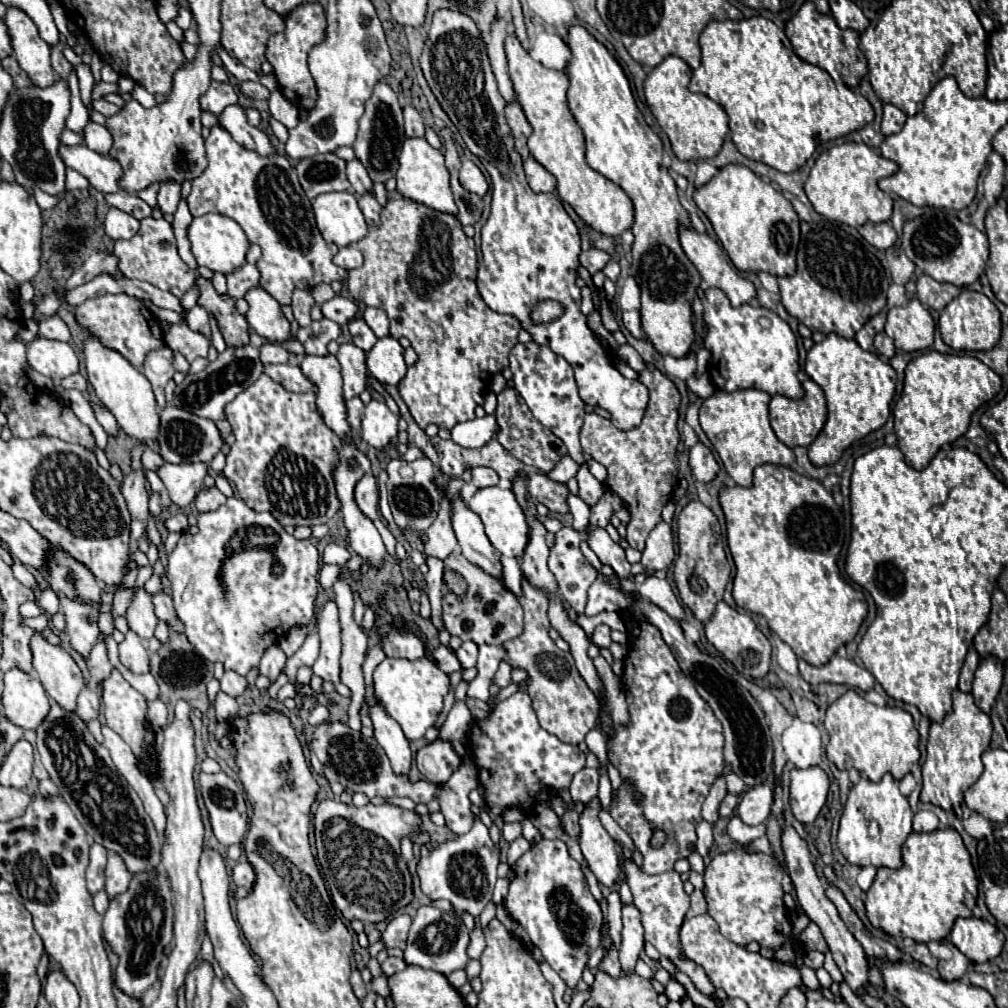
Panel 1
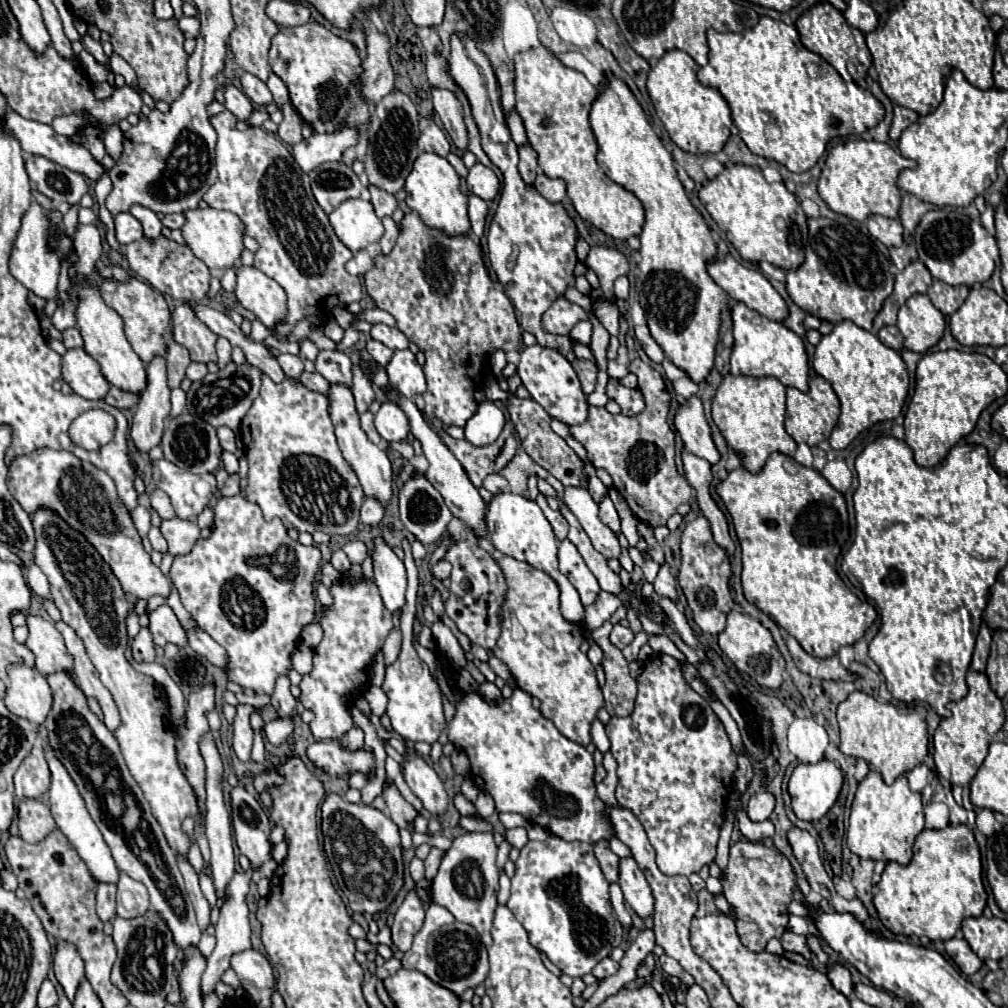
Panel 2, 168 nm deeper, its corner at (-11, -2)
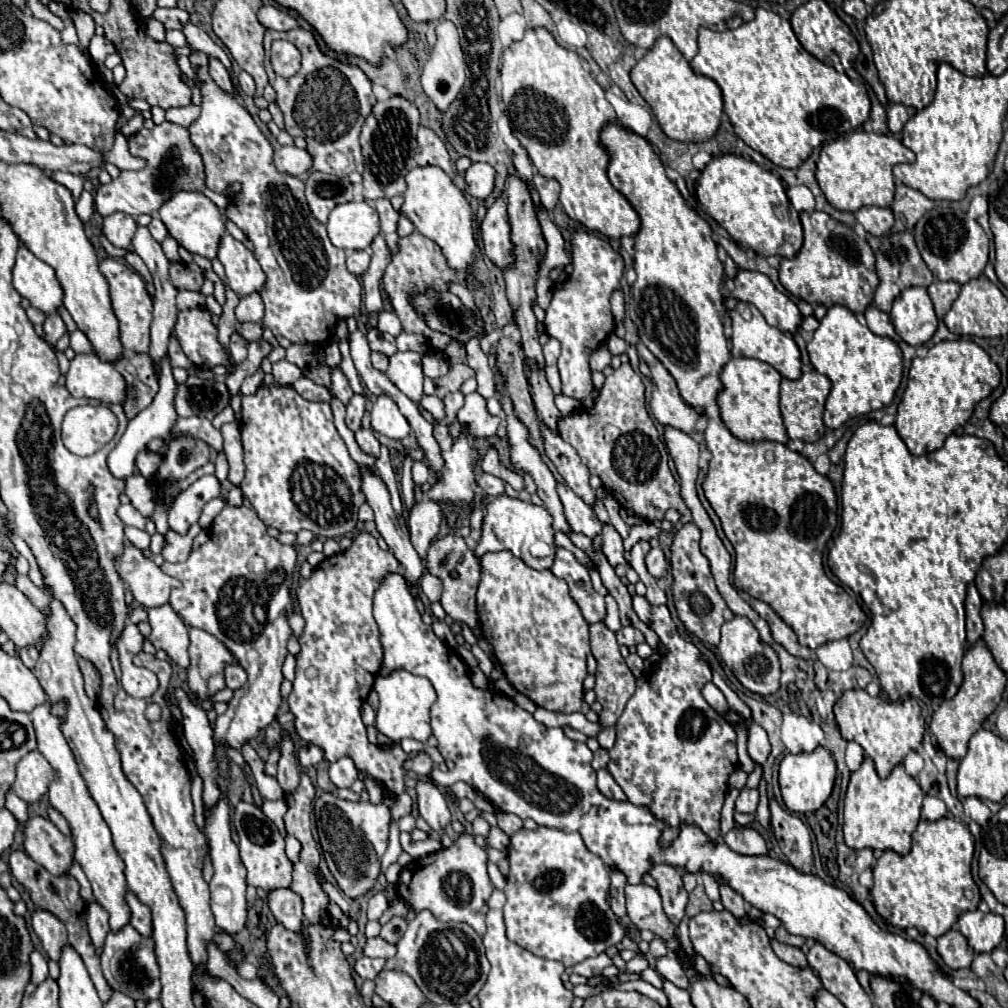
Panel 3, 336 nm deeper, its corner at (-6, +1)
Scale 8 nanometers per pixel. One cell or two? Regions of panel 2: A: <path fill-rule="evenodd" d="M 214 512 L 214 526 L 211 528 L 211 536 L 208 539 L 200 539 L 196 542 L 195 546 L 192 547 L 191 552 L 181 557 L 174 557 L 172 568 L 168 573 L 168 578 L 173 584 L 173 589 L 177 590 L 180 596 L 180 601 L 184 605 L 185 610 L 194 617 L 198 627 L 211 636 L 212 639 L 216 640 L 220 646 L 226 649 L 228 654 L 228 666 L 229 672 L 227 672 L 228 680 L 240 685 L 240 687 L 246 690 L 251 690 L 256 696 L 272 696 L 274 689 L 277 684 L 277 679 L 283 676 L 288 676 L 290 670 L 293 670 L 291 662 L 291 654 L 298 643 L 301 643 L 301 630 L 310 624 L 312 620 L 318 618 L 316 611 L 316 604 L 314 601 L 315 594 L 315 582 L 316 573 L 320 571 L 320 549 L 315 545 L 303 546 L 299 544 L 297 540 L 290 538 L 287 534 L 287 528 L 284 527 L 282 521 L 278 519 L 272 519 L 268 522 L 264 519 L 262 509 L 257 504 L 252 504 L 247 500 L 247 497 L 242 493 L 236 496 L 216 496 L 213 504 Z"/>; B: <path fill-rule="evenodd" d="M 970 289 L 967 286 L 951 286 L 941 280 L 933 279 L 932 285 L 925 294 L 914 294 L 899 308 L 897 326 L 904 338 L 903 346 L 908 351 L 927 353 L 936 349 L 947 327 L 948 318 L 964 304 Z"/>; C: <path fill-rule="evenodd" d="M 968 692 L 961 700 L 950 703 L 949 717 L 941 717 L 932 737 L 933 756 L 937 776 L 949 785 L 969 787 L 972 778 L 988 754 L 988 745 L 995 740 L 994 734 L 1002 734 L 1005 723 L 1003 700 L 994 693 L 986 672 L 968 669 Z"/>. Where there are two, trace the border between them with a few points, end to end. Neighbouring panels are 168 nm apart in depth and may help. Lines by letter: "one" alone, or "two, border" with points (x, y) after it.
A: one
B: two, border (927, 293), (929, 300), (947, 318)
C: one

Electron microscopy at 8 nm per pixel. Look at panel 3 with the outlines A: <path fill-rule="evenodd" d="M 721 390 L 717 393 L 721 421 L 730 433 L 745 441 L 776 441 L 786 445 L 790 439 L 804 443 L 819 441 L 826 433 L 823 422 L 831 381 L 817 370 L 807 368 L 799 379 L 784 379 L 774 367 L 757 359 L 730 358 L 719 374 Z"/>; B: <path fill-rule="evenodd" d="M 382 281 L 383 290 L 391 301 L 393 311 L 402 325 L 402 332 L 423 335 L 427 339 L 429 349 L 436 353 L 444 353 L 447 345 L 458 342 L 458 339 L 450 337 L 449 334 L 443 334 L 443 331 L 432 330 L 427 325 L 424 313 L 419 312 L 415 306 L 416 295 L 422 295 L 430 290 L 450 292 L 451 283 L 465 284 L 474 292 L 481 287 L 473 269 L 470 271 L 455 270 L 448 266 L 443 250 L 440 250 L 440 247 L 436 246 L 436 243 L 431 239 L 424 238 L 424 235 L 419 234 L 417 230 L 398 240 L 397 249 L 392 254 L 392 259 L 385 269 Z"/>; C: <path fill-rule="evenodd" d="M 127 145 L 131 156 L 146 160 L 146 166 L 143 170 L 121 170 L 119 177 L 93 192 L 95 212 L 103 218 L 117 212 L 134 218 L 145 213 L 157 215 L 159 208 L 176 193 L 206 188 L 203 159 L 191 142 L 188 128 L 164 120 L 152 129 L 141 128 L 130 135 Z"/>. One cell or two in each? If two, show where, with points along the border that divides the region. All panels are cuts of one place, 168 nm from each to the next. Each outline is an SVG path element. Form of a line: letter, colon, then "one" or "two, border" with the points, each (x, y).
A: two, border (783, 378), (779, 384), (779, 410), (784, 429), (790, 438)
B: one
C: one

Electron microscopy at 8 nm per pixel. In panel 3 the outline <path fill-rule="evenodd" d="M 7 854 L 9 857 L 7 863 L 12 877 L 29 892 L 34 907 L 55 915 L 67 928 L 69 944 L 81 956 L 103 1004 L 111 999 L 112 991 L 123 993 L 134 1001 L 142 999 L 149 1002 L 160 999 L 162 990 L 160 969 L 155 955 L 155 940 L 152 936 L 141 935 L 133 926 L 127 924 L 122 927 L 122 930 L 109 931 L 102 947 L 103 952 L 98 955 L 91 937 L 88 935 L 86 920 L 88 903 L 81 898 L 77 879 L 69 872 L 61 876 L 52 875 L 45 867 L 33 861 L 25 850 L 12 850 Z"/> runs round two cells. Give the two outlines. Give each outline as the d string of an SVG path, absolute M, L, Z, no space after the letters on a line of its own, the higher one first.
M12 850L8 854L8 866L10 867L10 873L12 877L22 885L26 891L29 892L31 896L31 901L36 909L42 909L42 911L50 912L55 915L59 921L63 922L65 928L68 931L69 944L83 961L87 972L89 972L89 977L97 994L99 994L99 999L102 1003L105 1004L112 997L111 987L108 985L107 980L104 979L102 969L100 967L100 955L95 951L96 948L91 941L90 935L88 935L88 926L87 926L87 911L88 903L81 898L80 894L80 885L77 879L71 874L66 873L61 876L52 875L45 869L45 867L40 866L39 863L36 863L31 859L30 855L20 850Z
M127 924L122 930L109 931L102 948L100 967L112 991L123 993L134 1001L142 999L149 1002L160 999L162 990L160 969L155 955L155 940L152 936L141 935L133 926Z

